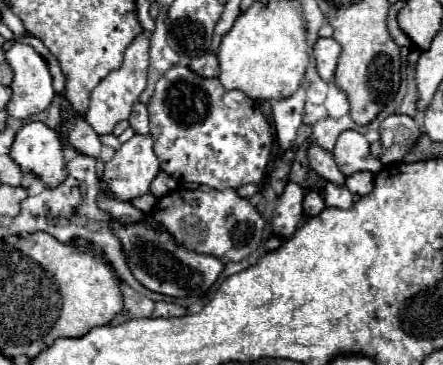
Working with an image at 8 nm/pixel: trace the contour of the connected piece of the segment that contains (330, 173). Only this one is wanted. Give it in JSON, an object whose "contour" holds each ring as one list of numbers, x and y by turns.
{"contour":[[308,149,308,159,310,159,310,167,320,177,324,177,326,181,330,181,334,185,344,185,346,177,336,167,336,163,332,159,332,153,324,153,324,149]]}

